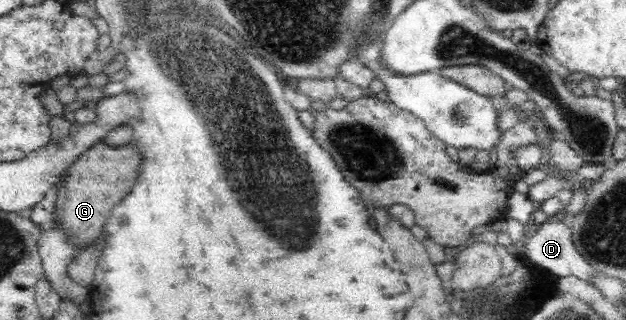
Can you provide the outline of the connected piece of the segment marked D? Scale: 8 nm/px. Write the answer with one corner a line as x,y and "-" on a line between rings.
548,218
548,221
538,227
536,234
523,240
521,252
525,254
527,261
531,261
531,263
540,270
545,270
549,275
554,275
554,277
558,278
572,276
586,282
586,284
594,285
594,288
599,291
592,279
596,275
600,275
600,273
595,271
575,248
570,221
552,221
551,218

